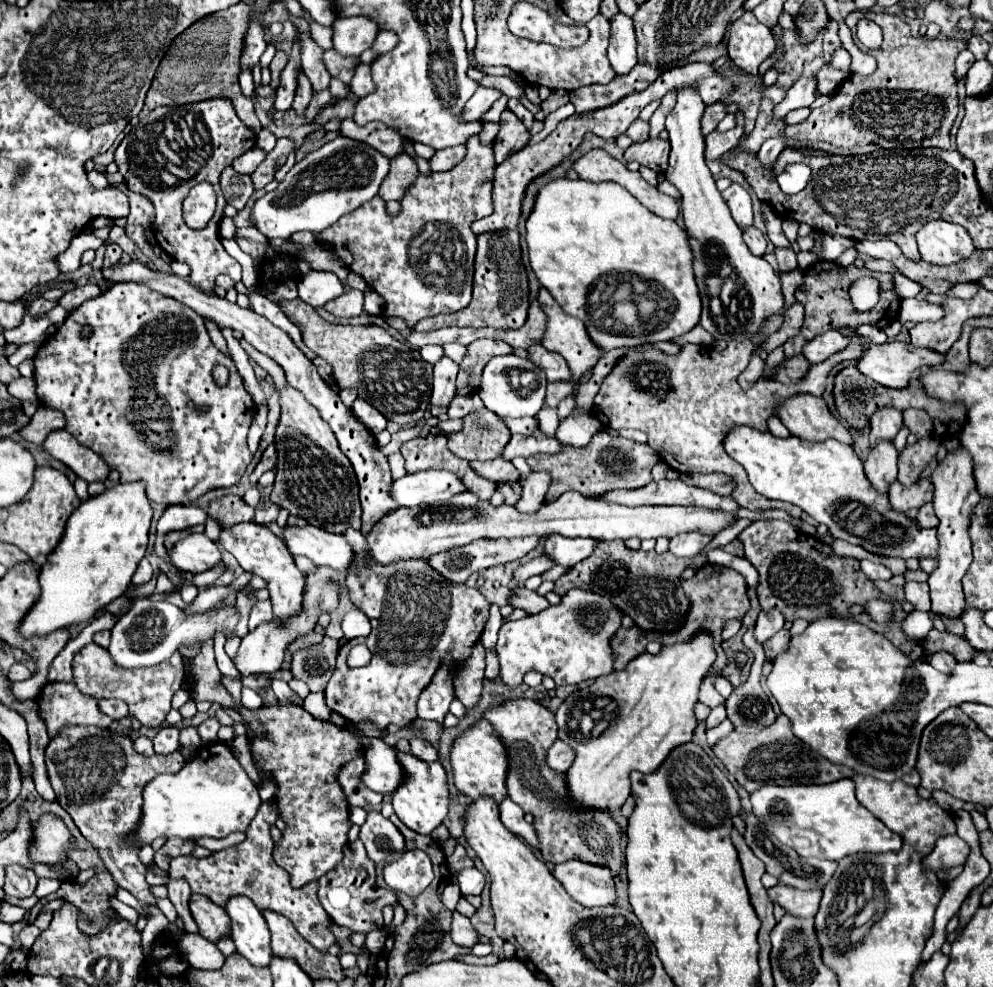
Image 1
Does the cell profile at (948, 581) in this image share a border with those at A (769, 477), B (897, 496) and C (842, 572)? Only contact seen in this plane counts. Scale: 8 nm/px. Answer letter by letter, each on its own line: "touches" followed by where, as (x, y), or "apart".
A: touches (937, 542)
B: touches (933, 490)
C: apart

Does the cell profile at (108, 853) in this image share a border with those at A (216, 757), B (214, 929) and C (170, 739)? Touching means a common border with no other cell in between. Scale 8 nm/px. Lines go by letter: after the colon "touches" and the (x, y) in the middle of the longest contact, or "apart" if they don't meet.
A: touches (142, 803)
B: apart
C: touches (167, 753)

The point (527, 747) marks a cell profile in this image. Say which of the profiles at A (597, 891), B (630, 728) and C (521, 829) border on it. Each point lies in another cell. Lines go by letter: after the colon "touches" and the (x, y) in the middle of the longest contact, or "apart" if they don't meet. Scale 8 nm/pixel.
A: touches (589, 862)
B: touches (572, 802)
C: touches (516, 803)

